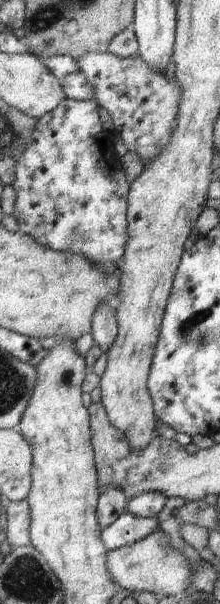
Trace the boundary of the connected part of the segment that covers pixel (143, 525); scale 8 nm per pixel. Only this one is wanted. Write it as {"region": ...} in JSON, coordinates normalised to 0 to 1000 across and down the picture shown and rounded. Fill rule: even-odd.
{"region":[[[568,846],[464,877],[455,887],[486,909],[527,911],[641,896],[723,873],[714,854],[618,854]]]}

